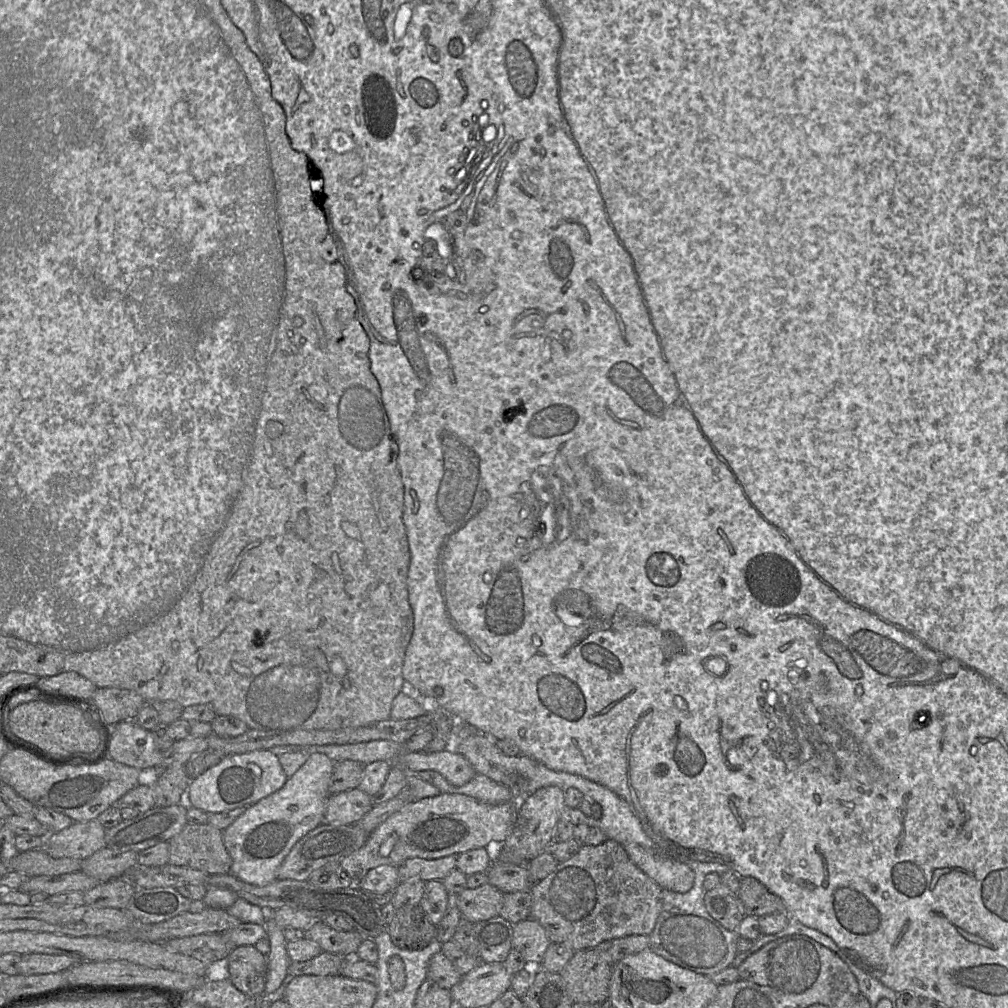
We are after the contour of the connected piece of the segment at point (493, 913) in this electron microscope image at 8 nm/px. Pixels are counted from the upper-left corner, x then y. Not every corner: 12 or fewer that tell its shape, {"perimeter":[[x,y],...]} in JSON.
{"perimeter":[[488,882],[457,895],[461,917],[499,916],[504,894]]}

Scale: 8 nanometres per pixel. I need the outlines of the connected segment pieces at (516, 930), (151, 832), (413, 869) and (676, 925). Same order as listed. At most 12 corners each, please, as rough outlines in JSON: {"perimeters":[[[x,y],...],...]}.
{"perimeters":[[[530,917],[513,925],[512,948],[541,964],[550,943]],[[187,805],[153,807],[105,832],[105,847],[142,852],[177,835]],[[457,855],[409,858],[399,883],[440,880],[456,868]],[[689,861],[686,893],[663,889],[650,950],[713,976],[732,966],[739,935],[704,903],[707,874],[729,866]]]}

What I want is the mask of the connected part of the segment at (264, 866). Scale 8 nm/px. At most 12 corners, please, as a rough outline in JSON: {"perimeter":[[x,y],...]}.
{"perimeter":[[312,753],[223,831],[230,873],[277,879],[324,822],[335,762]]}

